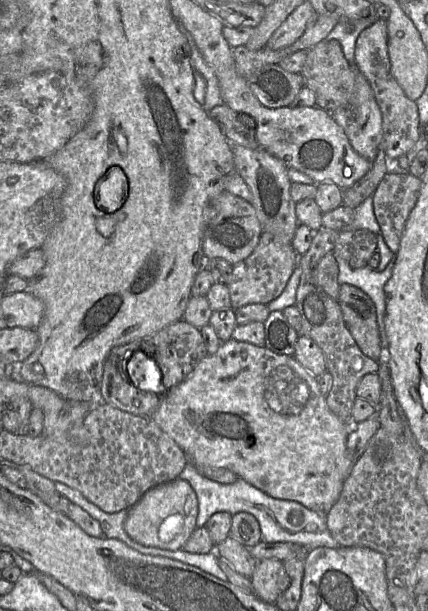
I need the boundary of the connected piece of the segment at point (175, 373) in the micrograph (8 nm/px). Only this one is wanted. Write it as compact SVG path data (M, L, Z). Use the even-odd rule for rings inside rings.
M184 319L170 324L150 336L115 347L111 352L116 356L121 353L129 353L130 357L131 354L138 350L143 351L157 364L161 374L160 383L159 381L156 381L156 389L159 390L169 390L181 383L194 371L198 364L209 355L200 330L186 322Z

